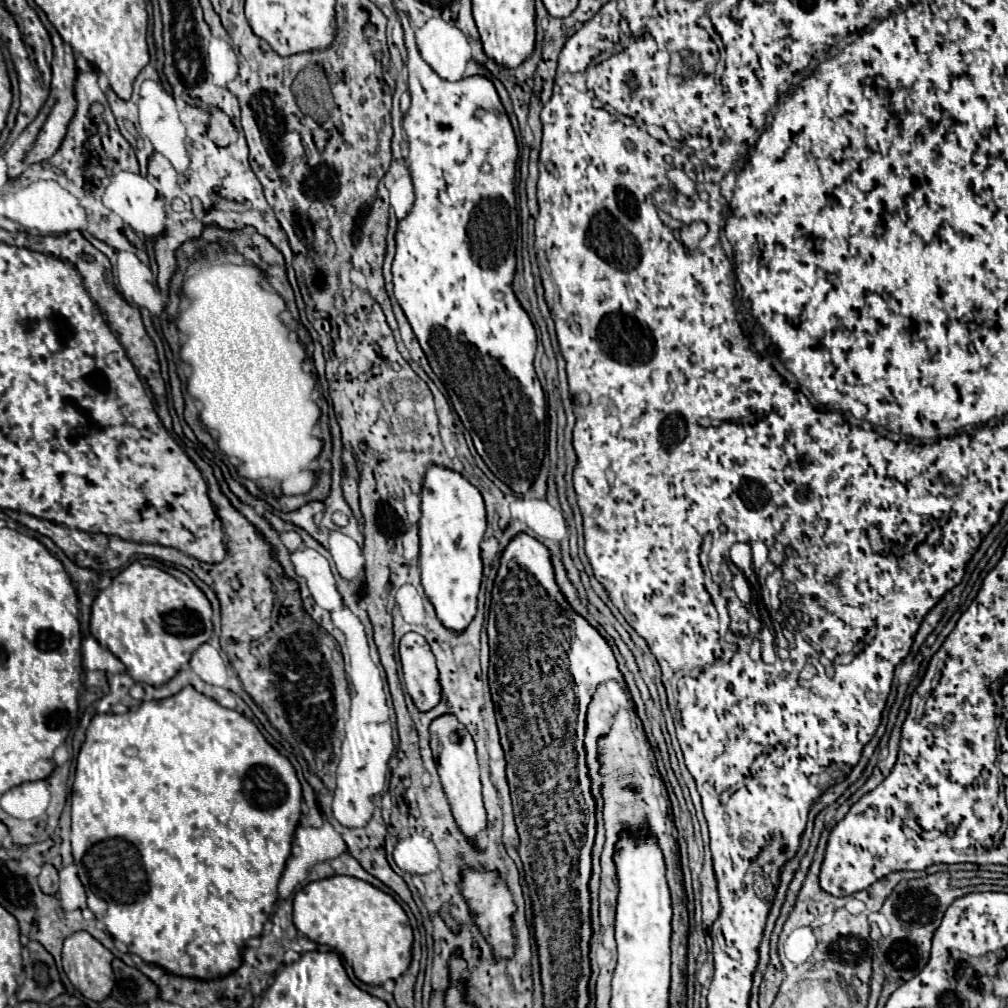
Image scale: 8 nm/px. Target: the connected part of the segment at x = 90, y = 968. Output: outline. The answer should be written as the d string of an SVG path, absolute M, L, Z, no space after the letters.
M74 932L70 938L64 940L62 950L62 966L66 976L70 978L72 986L86 998L102 1002L110 996L114 988L114 972L112 972L112 952L106 950L96 938L92 938L88 932Z

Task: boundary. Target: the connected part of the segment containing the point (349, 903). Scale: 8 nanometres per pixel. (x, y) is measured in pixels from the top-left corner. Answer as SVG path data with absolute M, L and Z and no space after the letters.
M354 876L308 882L294 896L296 928L318 944L334 948L364 984L384 984L406 972L412 960L412 928L404 908L386 892Z

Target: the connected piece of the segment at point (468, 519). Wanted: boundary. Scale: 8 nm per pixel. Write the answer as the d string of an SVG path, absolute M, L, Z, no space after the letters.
M430 466L422 486L420 518L420 568L422 586L442 626L464 632L476 616L476 602L482 582L480 542L486 530L486 512L480 492L462 474Z

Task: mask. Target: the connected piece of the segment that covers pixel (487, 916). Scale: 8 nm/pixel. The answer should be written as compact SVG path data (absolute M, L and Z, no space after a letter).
M472 868L462 870L462 894L470 904L470 910L476 914L476 926L486 936L490 946L494 948L498 958L510 958L514 952L514 932L512 932L512 916L516 912L516 904L512 894L504 882L500 882L498 872L476 872Z

